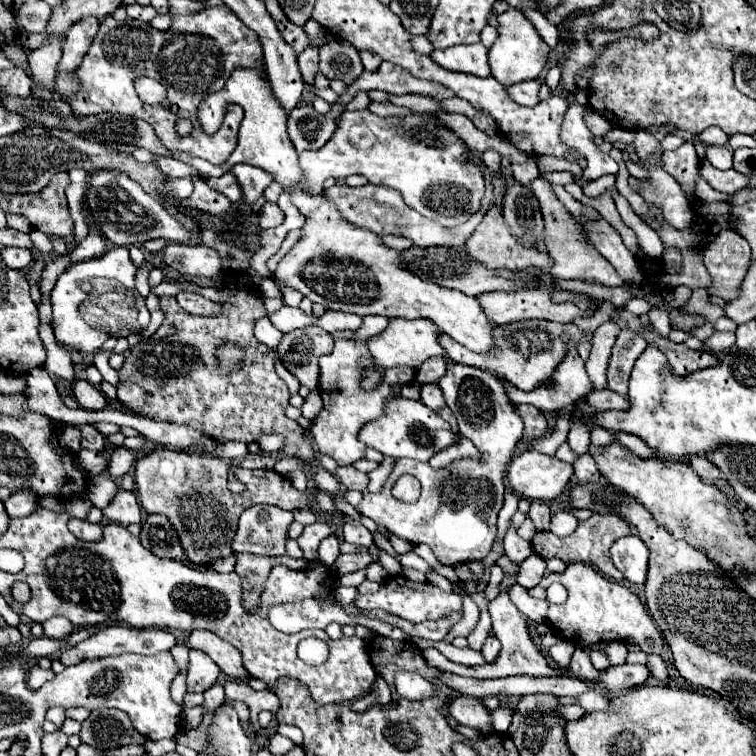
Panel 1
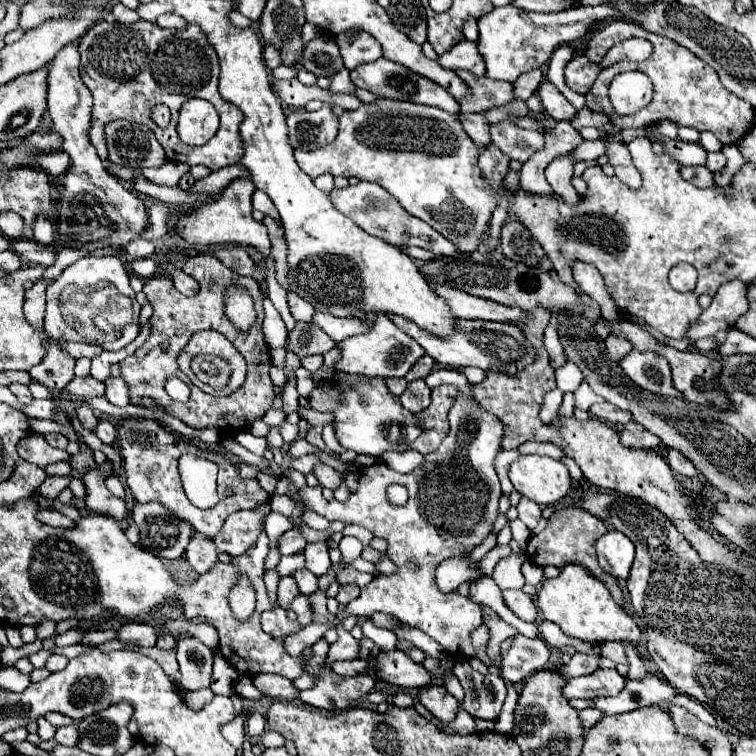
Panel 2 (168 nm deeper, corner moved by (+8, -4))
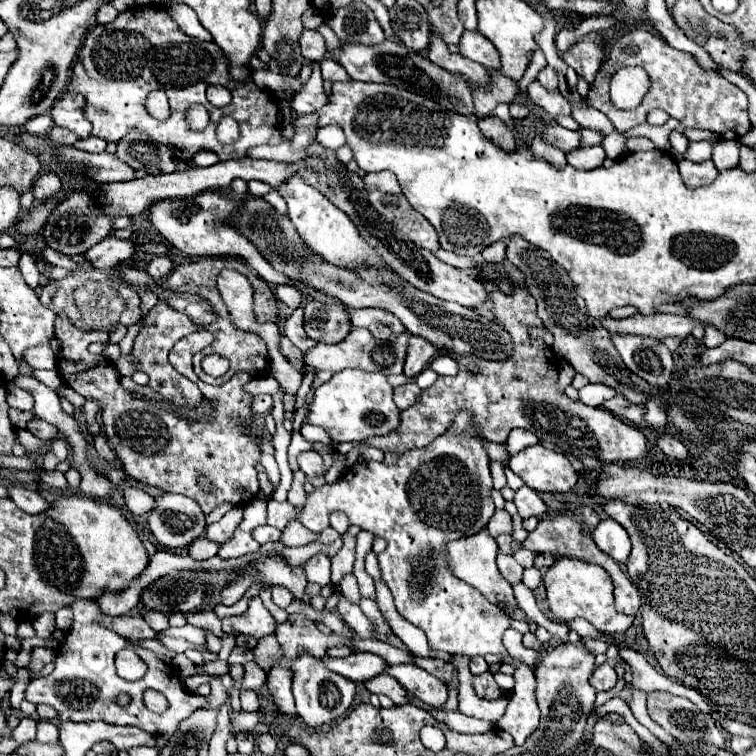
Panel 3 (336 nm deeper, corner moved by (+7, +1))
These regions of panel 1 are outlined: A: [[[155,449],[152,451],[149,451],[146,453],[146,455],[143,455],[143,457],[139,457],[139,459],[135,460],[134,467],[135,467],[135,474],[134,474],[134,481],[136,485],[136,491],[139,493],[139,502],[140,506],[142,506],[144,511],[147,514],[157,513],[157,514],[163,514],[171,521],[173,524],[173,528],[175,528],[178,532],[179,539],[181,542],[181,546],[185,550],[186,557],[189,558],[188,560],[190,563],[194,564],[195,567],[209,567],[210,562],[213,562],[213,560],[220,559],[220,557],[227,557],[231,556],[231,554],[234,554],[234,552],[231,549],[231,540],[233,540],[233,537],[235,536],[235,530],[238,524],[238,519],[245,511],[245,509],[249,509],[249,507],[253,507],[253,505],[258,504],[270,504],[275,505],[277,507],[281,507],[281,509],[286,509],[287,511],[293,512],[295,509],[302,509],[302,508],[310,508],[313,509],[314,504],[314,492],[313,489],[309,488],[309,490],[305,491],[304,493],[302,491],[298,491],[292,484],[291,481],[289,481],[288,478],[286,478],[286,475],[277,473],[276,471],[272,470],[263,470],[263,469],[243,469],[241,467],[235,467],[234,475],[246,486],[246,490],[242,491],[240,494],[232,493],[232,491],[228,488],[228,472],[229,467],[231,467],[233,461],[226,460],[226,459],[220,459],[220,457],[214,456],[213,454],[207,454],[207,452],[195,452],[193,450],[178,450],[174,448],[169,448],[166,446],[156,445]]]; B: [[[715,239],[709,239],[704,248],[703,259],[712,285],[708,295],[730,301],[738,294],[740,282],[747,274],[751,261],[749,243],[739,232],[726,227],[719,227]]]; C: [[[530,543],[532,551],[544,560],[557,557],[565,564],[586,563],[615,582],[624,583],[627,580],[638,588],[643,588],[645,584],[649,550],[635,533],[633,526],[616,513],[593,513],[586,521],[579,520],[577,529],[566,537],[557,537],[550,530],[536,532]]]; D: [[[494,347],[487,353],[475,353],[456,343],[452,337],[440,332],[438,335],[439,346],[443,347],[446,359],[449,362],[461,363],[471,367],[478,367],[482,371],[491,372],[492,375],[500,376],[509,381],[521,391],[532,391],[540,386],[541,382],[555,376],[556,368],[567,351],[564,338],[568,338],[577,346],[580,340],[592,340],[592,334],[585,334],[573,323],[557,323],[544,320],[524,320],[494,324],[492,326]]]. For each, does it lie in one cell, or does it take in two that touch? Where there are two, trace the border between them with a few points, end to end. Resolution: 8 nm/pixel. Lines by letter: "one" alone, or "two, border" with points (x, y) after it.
A: one
B: one
C: two, border (634, 533), (617, 538), (610, 545), (609, 549), (610, 560), (623, 575), (624, 580)
D: one

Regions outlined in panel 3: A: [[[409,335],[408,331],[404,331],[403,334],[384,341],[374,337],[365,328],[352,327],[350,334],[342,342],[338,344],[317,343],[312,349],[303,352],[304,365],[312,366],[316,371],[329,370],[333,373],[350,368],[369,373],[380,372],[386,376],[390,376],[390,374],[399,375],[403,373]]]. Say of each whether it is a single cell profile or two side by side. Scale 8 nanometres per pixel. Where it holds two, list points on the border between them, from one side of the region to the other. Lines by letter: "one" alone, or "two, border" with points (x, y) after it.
A: one

